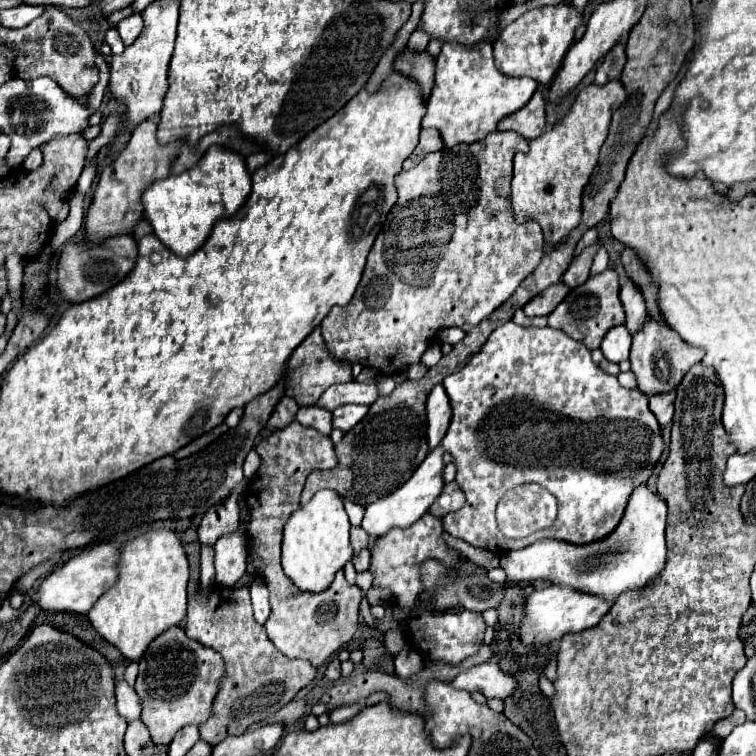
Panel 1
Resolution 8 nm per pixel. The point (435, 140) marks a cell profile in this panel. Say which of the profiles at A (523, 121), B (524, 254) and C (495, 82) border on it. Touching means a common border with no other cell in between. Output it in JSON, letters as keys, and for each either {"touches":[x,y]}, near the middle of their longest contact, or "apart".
{"A":"apart","B":{"touches":[422,159]},"C":{"touches":[438,133]}}

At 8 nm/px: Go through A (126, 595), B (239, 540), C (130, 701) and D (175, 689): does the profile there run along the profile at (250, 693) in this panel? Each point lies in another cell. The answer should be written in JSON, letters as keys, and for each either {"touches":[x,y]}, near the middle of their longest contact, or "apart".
{"A":{"touches":[187,607]},"B":{"touches":[224,586]},"C":"apart","D":{"touches":[224,665]}}

